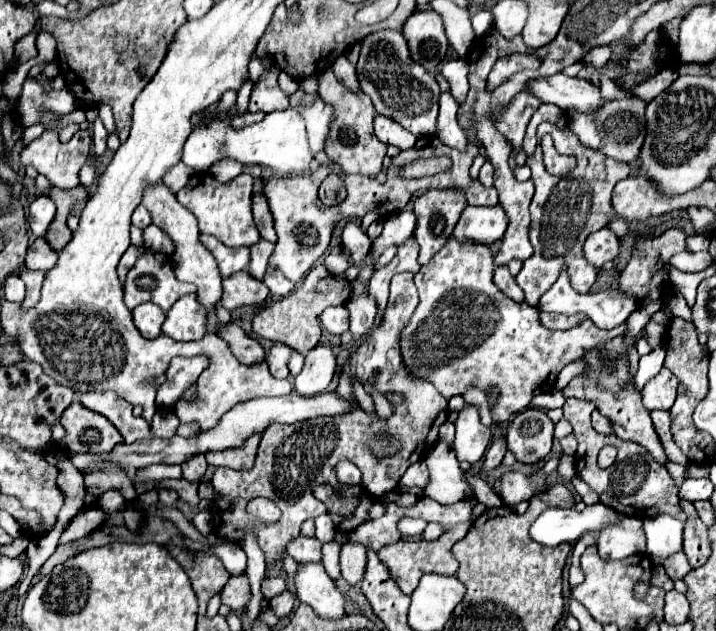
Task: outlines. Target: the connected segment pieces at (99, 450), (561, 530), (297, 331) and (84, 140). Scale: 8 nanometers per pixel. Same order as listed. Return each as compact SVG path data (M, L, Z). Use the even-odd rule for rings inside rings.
M72 402L60 422L66 430L62 444L74 454L104 454L122 442L120 432L104 416L88 412L80 402Z
M604 504L586 506L584 512L576 512L574 508L546 508L536 522L530 526L530 538L544 546L558 546L562 542L576 542L586 532L600 532L604 526L620 520L620 514L612 512L612 508Z
M318 264L314 266L306 276L304 280L300 282L300 286L286 298L278 300L276 304L260 310L254 320L252 320L252 330L260 336L260 338L266 338L266 340L272 340L272 342L282 342L286 346L290 346L292 350L300 352L300 354L306 354L308 350L312 350L318 340L320 340L320 314L324 312L324 308L328 306L342 306L350 300L350 294L352 294L352 284L348 280L336 280L324 264ZM320 280L328 280L328 290L326 292L320 292L316 286Z
M46 130L40 138L36 138L34 142L30 142L22 154L20 160L24 166L34 166L38 170L38 174L44 174L52 186L56 188L76 188L80 184L78 180L78 172L84 166L84 162L90 156L90 148L92 148L92 138L88 130L78 130L68 142L60 142L58 134L52 130Z

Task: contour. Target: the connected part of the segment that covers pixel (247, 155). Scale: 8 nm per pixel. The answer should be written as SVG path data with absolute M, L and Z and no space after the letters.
M324 100L308 108L290 106L280 112L270 112L262 122L244 128L232 128L224 120L210 120L206 128L196 128L184 144L184 164L196 172L210 170L216 162L230 158L240 164L262 164L276 170L276 174L304 174L310 172L310 160L324 148L328 128L332 122L332 108Z

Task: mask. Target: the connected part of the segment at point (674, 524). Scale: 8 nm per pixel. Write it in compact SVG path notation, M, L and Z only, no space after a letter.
M656 514L644 520L644 532L648 538L646 552L650 554L654 564L662 564L662 560L672 552L682 550L682 528L684 522L666 514Z

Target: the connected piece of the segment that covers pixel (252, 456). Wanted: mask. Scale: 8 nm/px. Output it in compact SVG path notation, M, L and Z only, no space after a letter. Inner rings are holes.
M252 436L244 448L236 450L224 450L224 452L208 452L206 460L212 466L222 466L222 468L232 468L232 470L250 470L256 460L256 450L260 444L260 436Z

